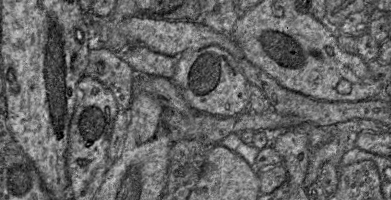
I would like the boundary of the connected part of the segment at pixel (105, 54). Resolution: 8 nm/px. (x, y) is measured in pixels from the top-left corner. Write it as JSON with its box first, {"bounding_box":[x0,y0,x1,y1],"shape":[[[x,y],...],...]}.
{"bounding_box":[85,47,134,110],"shape":[[[104,47],[89,51],[85,76],[98,80],[114,95],[121,110],[128,110],[133,99],[134,70],[120,54]]]}

